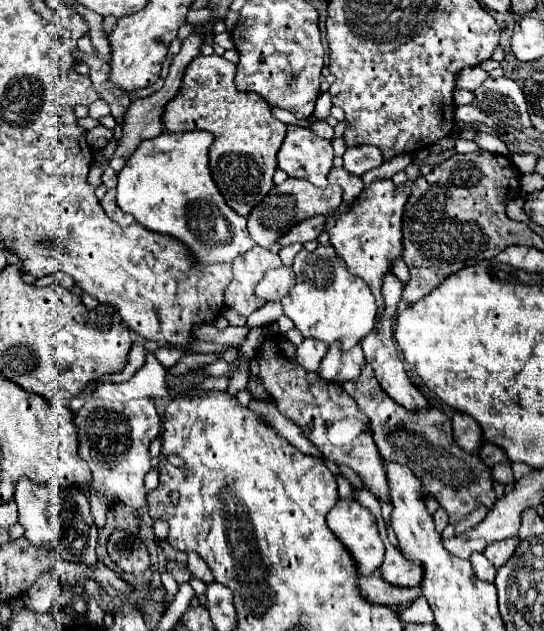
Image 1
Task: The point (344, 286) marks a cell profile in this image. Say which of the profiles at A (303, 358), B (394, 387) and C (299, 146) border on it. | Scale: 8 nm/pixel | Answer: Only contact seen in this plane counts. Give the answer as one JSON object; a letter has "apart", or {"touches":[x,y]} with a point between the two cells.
{"A":{"touches":[317,338]},"B":{"touches":[369,331]},"C":"apart"}

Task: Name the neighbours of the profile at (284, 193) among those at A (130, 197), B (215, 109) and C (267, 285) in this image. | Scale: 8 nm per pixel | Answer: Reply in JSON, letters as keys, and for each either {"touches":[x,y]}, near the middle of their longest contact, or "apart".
{"A":{"touches":[249,231]},"B":{"touches":[259,201]},"C":"apart"}

